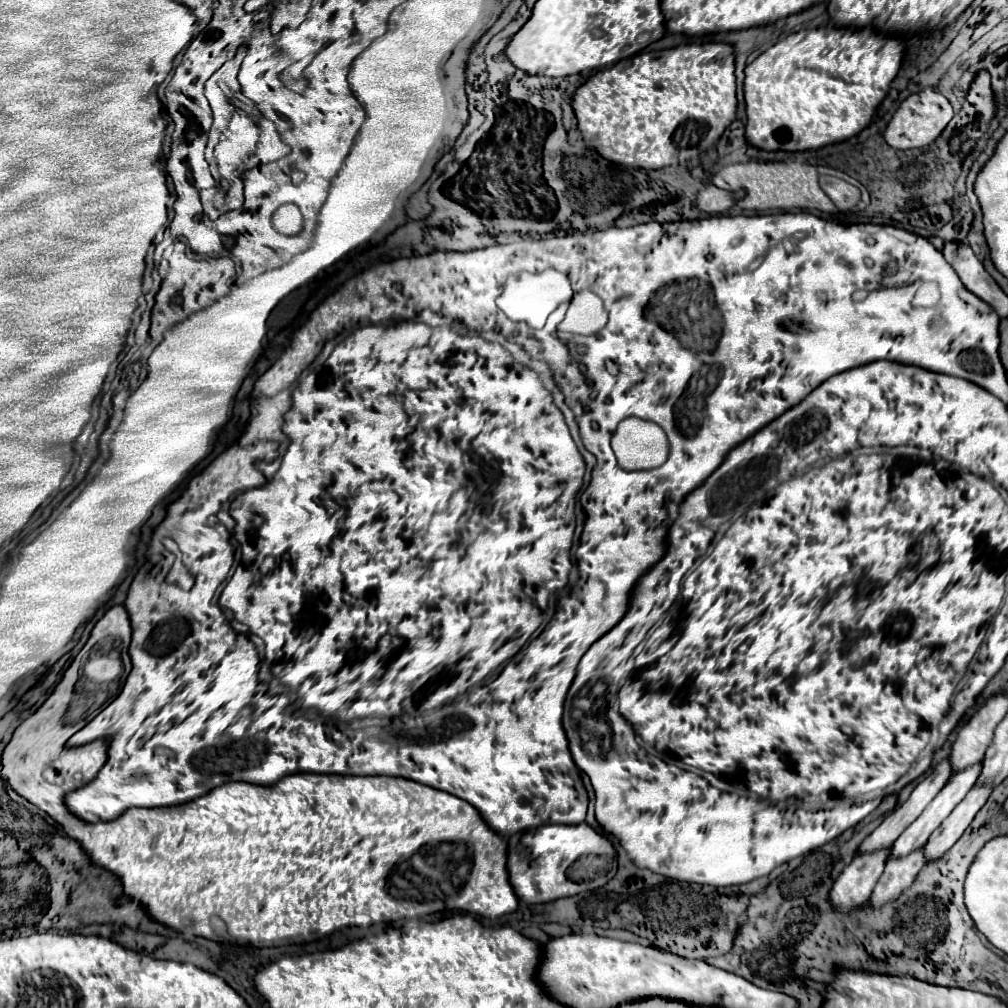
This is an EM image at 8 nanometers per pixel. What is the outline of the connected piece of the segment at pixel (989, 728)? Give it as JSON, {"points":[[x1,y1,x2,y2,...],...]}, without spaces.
{"points":[[995,693,989,695,979,711,975,711,963,727,959,727,957,741,953,743,951,751,951,763,955,773,967,765,983,761,985,749,993,739,993,731,999,725,999,721,1007,713,1007,695]]}

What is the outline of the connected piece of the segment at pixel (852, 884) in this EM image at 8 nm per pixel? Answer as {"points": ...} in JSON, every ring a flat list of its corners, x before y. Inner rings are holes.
{"points":[[891,845,879,853,869,853,867,857,855,857,837,877,831,889,831,903,837,911,851,911,853,907,869,901,877,879,891,855]]}

